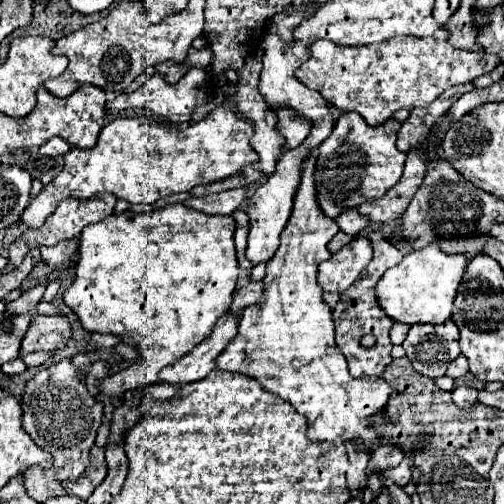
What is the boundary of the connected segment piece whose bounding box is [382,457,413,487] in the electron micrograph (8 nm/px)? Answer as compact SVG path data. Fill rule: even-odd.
M405 457L399 466L386 470L382 476L397 482L399 486L404 487L412 480L412 461Z

